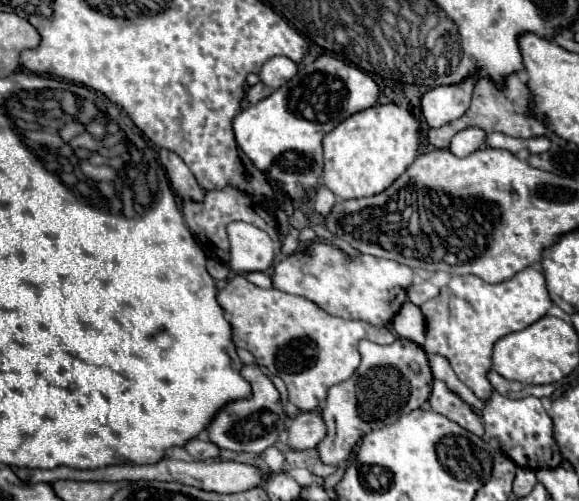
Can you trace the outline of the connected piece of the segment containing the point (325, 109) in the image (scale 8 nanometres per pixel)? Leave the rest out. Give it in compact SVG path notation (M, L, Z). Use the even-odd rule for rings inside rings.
M322 55L310 65L300 65L298 73L270 97L242 109L232 121L232 131L238 147L248 155L254 167L276 181L278 189L282 189L288 199L300 201L310 189L316 187L318 179L322 177L322 137L350 115L374 107L378 95L378 85L364 71L354 65L346 65L344 61L338 61L330 55Z

